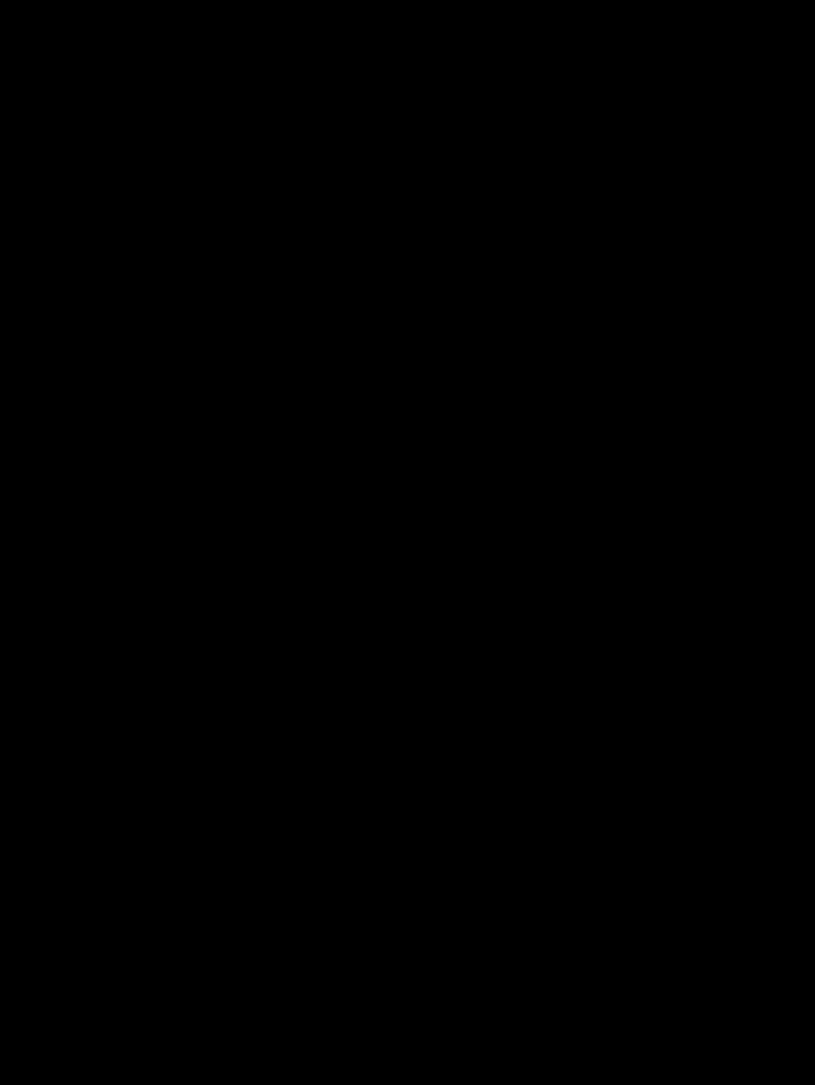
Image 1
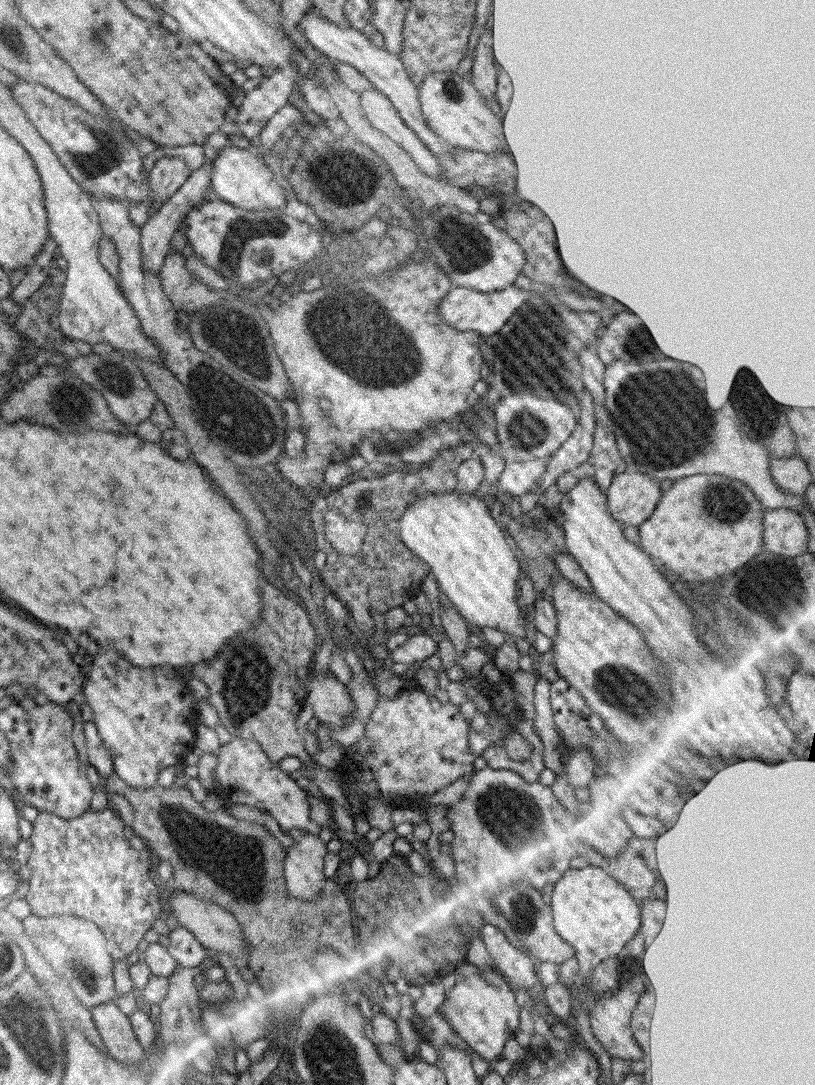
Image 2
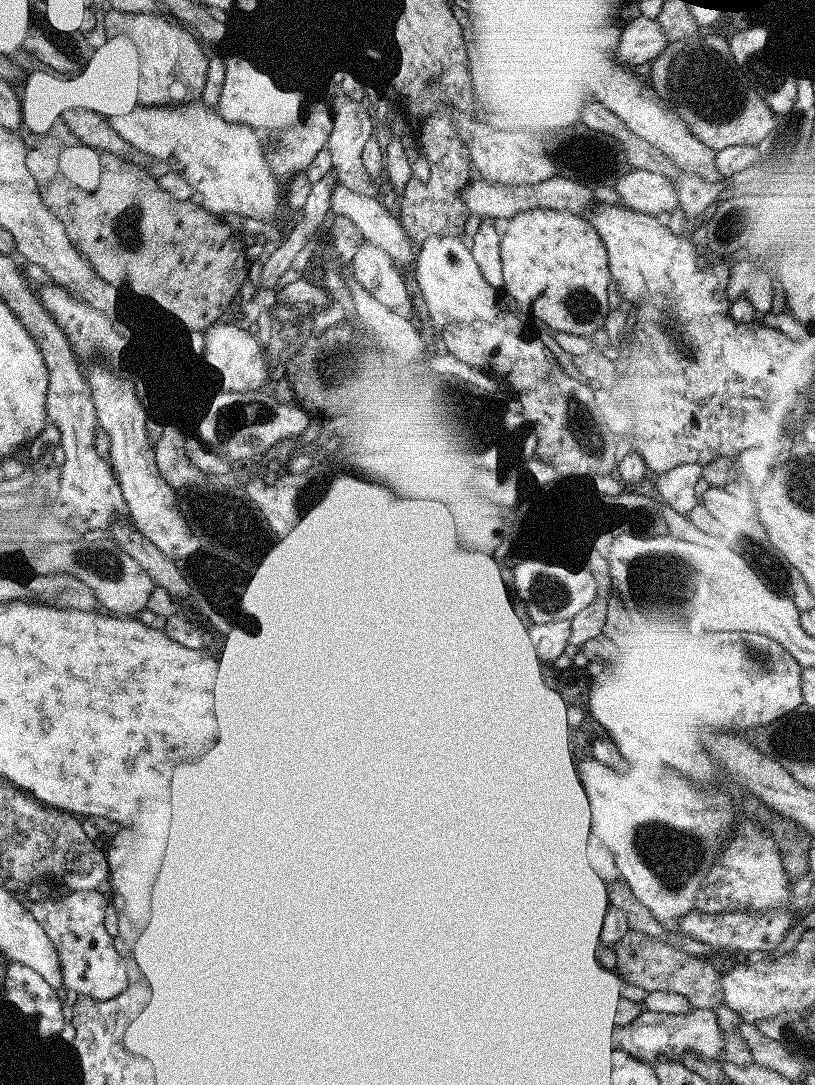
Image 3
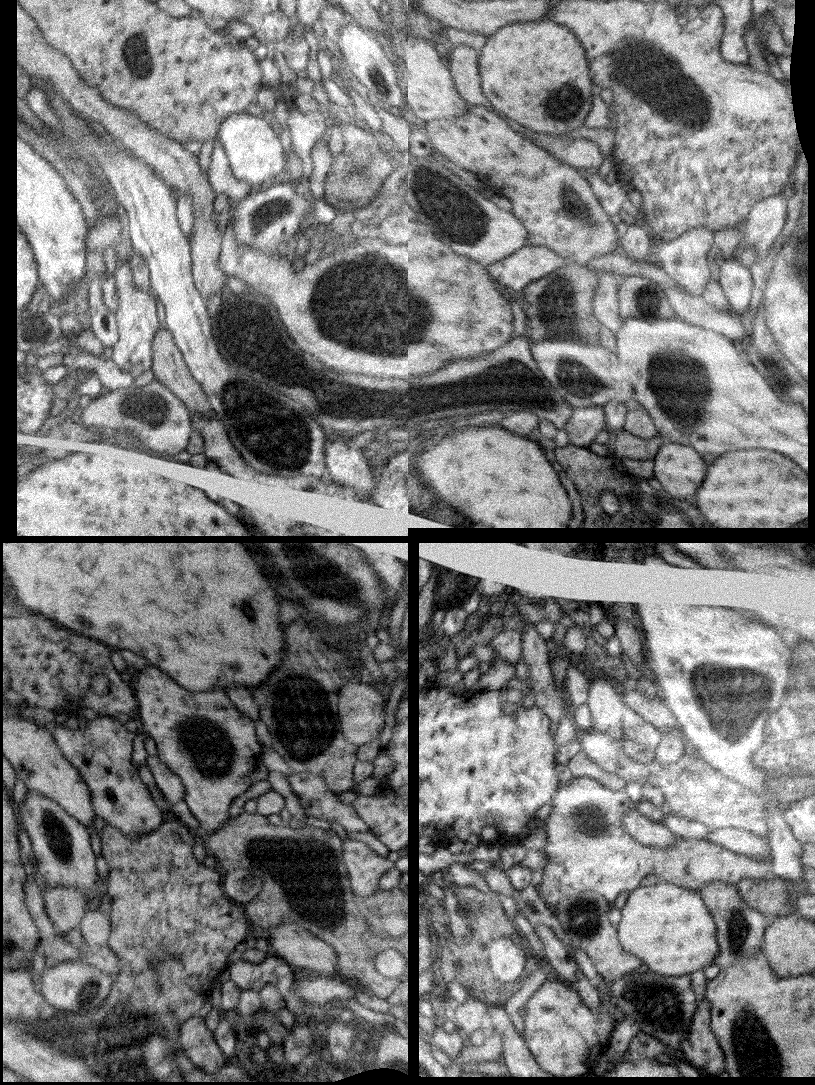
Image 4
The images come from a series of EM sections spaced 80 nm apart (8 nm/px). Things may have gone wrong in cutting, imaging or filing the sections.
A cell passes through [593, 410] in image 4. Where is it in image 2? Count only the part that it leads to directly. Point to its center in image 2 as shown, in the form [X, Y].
[517, 479]

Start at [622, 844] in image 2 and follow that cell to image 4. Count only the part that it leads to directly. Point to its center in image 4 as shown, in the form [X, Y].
[648, 834]

